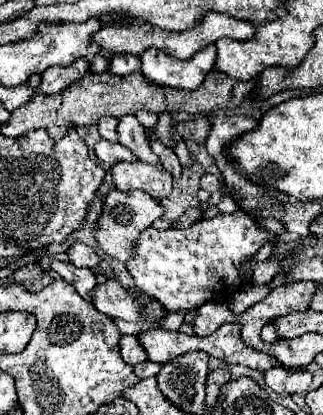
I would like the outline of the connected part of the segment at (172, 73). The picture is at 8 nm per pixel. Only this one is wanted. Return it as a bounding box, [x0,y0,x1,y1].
[140,44,216,90]

